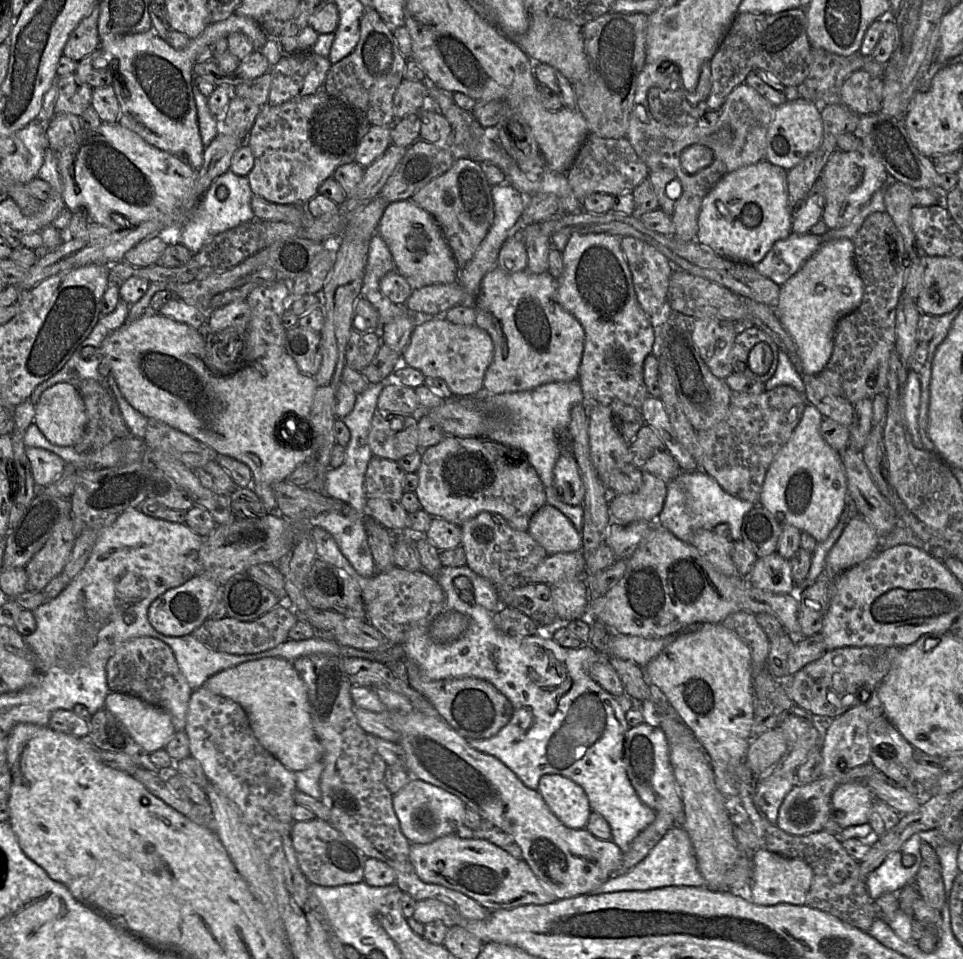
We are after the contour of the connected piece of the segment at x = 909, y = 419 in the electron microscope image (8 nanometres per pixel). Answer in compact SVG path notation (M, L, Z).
M909 369L903 402L904 417L913 445L917 449L924 449L918 427L920 393L919 374L912 369Z

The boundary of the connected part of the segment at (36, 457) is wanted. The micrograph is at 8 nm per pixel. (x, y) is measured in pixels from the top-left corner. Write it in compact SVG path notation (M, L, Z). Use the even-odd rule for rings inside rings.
M27 447L25 452L30 462L34 482L39 488L51 484L65 469L66 462L51 451L43 448Z

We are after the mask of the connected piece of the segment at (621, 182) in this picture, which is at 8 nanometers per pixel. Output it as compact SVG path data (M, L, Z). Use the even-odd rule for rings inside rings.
M589 133L566 172L568 183L580 201L594 193L612 196L633 190L645 179L650 170L636 154L627 138L601 138Z

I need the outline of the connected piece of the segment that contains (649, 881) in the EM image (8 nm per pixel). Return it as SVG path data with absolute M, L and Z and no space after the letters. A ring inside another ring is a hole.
M683 826L670 828L647 856L624 874L615 874L591 894L646 891L668 886L705 886L689 833Z

